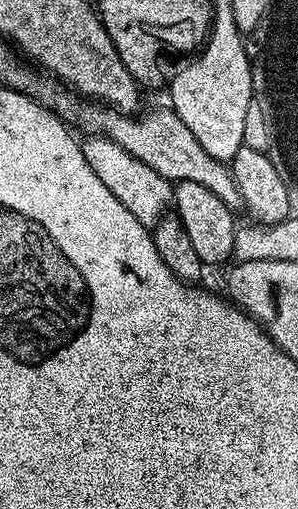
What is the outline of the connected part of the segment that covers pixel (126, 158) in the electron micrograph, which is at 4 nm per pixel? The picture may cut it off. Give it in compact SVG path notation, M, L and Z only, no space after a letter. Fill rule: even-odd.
M102 136L92 137L90 142L91 167L93 172L97 172L101 184L105 184L105 188L109 188L109 192L113 192L113 196L117 196L117 200L121 200L121 204L125 204L125 208L129 208L129 212L133 212L133 216L137 216L137 220L141 220L143 226L155 227L172 205L172 183L168 182L165 176L153 172L149 164L141 164L137 156L129 156L129 152L121 148L121 144L113 144L113 140Z

